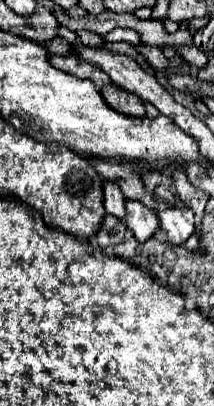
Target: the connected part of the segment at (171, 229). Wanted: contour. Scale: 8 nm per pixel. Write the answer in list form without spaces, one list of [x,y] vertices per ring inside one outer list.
[[[166,208],[166,210],[158,212],[158,216],[160,216],[160,228],[166,232],[168,242],[174,246],[184,244],[194,234],[194,214],[190,208]]]

